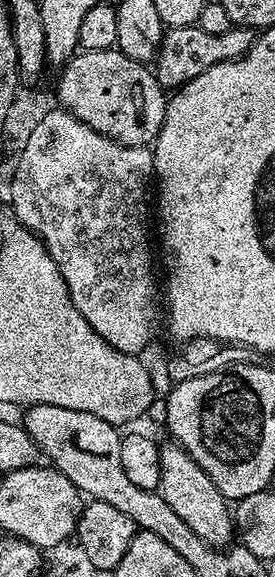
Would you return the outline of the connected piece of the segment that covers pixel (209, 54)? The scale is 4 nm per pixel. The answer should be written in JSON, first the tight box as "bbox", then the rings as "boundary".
{"bbox":[152,25,256,89],"boundary":[[[197,25],[193,27],[166,27],[162,43],[157,55],[152,60],[152,70],[163,89],[177,89],[188,81],[200,77],[204,69],[212,69],[212,65],[220,65],[224,61],[239,59],[248,53],[254,44],[256,31],[253,27],[231,26],[228,33],[204,33]]]}

